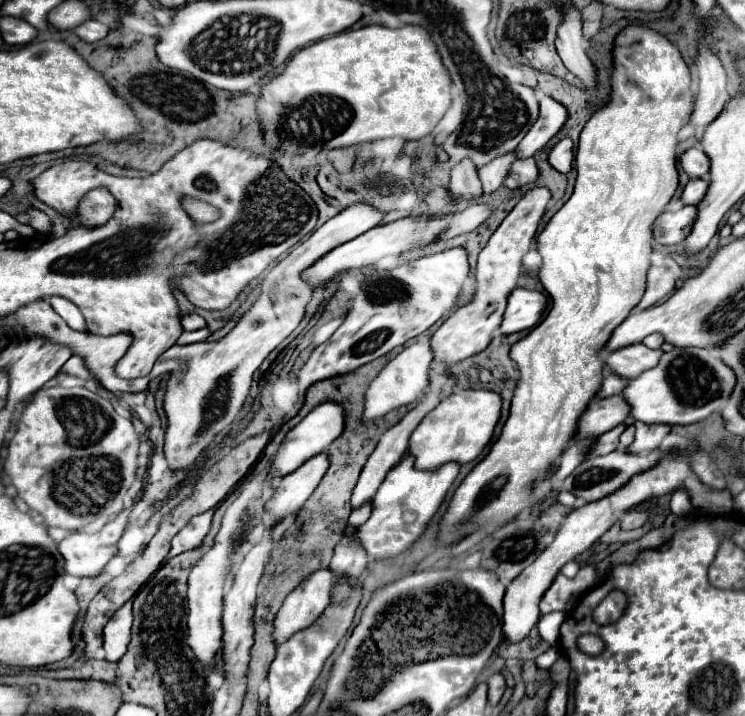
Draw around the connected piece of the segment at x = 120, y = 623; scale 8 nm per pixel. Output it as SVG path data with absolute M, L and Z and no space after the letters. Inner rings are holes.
M127 602L123 608L119 608L111 620L103 628L103 650L105 660L117 662L125 652L129 644L129 632L131 632L131 602Z

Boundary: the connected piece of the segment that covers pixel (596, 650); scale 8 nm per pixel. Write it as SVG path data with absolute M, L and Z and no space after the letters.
M583 634L583 636L577 638L577 648L579 648L581 652L589 654L589 656L597 656L597 654L601 654L601 652L605 650L605 644L603 644L603 640L601 640L599 636L595 636L595 634Z

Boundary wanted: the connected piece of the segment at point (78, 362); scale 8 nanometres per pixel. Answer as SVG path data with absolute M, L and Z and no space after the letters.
M71 356L71 358L63 364L61 372L71 374L71 376L79 376L79 378L83 378L83 380L91 378L91 374L89 374L89 370L85 368L85 364L83 364L83 358L81 358L81 356Z

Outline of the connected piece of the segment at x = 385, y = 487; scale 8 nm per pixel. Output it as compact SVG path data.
M405 456L395 468L389 470L387 478L383 480L381 488L377 490L377 494L373 498L371 518L363 526L359 526L351 538L361 548L365 548L365 552L371 560L393 558L393 556L405 552L427 530L429 520L435 516L435 512L443 504L447 490L451 488L457 474L459 474L457 464L443 464L435 472L415 470L413 456Z

